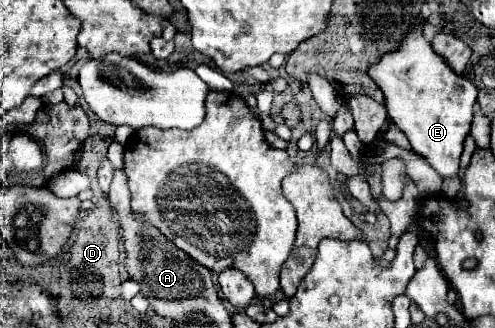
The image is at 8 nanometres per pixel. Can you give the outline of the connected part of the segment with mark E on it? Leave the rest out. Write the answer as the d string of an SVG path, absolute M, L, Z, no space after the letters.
M422 26L420 30L412 30L398 50L388 52L372 66L370 76L384 92L388 116L406 134L412 150L442 178L456 178L464 140L472 126L472 106L478 96L476 86L436 56L430 42L422 36Z

